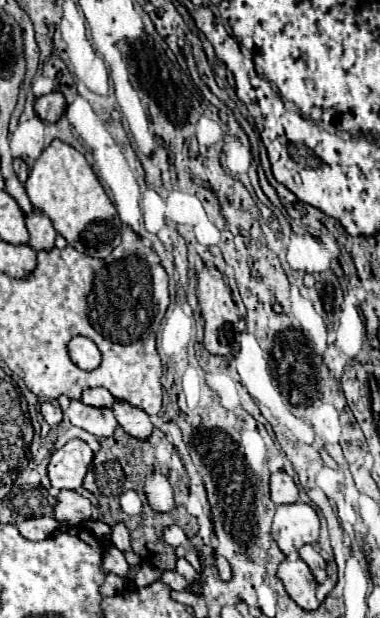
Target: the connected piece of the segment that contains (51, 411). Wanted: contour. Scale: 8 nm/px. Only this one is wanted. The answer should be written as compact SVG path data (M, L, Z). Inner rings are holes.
M45 401L45 403L41 405L41 413L43 413L45 421L47 421L51 427L59 425L61 419L63 419L63 411L61 411L61 407L57 407L55 403L49 403L49 401Z

